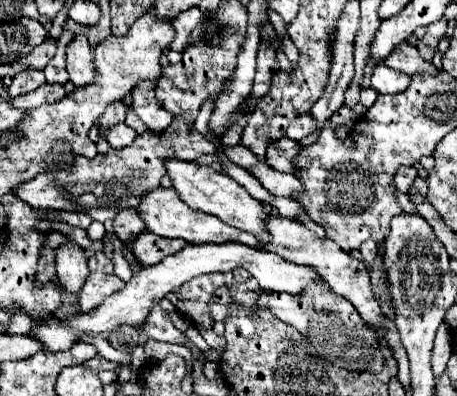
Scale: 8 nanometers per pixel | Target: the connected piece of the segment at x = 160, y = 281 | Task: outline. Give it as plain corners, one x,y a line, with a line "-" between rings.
237,243
185,245
181,251
165,257
161,263
139,269
131,277
131,281
125,285
125,289
109,295
105,299
105,303
101,303
93,313
79,313
63,323
57,319
57,321
53,321
53,325
37,325
31,329
29,335
37,337
45,345
45,349
61,351
61,349
69,349
69,345
77,343
79,337
87,335
87,333
109,333
125,323
137,327
145,321
145,317
151,313
155,303
159,303
171,291
177,291
183,283
187,283
193,277
203,275
203,273
213,273
213,271
227,273
237,267
247,269
257,279
257,283
267,291
285,291
289,295
301,295
309,285
329,287
327,281
323,281
323,277
311,265
297,265
293,261
279,257
277,253
267,253
267,251
259,251
249,245
237,245

